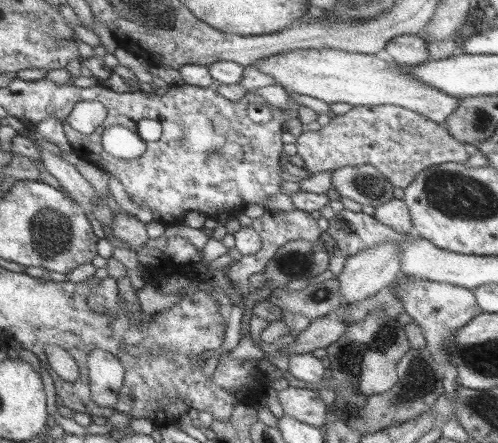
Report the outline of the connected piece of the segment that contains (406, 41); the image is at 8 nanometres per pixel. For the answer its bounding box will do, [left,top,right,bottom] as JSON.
[385,34,429,66]

